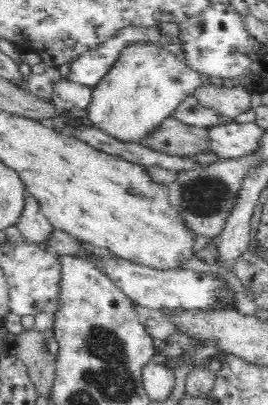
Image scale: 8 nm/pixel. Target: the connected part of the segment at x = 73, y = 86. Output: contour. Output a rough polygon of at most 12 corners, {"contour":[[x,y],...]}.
{"contour":[[63,79],[50,101],[80,114],[92,104],[94,87]]}

